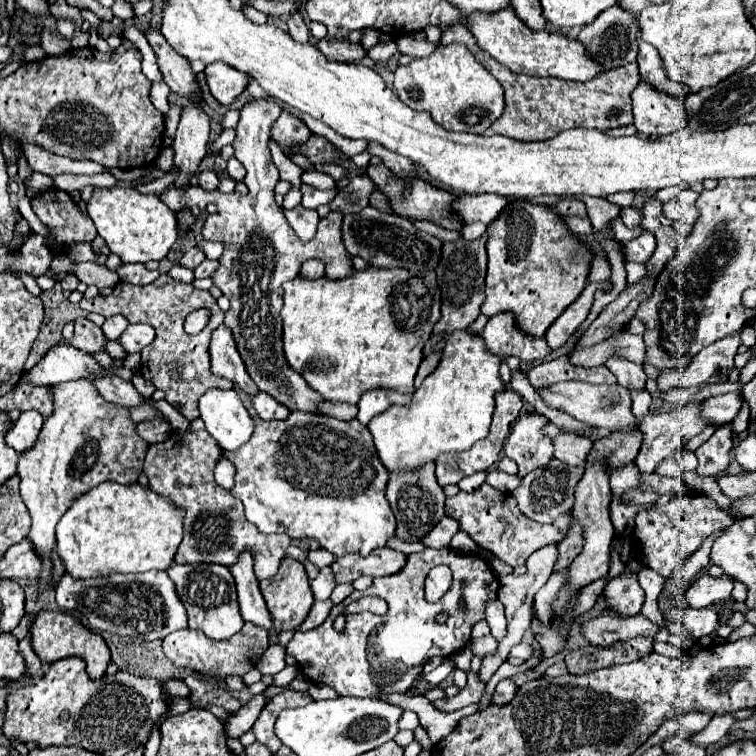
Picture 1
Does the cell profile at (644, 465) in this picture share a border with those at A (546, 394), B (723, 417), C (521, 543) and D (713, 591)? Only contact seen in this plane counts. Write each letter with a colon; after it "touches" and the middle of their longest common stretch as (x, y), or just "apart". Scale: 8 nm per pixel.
A: touches (631, 408)
B: touches (700, 415)
C: apart
D: apart

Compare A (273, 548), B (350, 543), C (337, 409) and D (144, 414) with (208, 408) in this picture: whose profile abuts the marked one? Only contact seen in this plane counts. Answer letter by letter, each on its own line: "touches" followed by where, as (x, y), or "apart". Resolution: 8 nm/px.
A: touches (209, 433)
B: touches (245, 442)
C: apart
D: apart

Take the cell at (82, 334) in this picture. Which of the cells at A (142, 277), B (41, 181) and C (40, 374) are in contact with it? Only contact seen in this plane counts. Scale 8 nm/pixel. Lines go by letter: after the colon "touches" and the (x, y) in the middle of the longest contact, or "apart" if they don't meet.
A: apart
B: apart
C: touches (79, 348)

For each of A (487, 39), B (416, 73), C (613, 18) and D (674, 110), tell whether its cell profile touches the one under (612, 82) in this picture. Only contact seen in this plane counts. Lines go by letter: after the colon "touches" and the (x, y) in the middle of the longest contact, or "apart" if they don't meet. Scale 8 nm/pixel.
A: touches (518, 73)
B: touches (489, 73)
C: touches (619, 66)
D: touches (631, 101)

